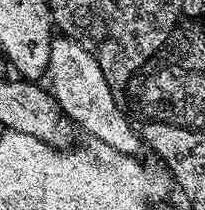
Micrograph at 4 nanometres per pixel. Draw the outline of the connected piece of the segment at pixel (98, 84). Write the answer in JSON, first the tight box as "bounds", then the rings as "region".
{"bounds":[46,37,144,157],"region":[[[66,37],[52,38],[46,78],[51,79],[51,94],[78,130],[80,127],[88,131],[97,142],[112,147],[119,157],[135,157],[139,150],[144,150],[144,141],[135,130],[135,124],[117,105],[113,89],[109,89],[109,81],[105,81],[105,73],[101,73],[101,65],[97,65],[93,53],[86,51],[80,43]]]}

